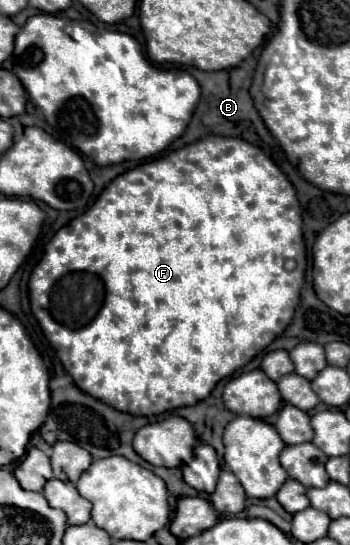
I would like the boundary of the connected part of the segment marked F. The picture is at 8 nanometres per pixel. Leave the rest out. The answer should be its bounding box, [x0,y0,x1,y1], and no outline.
[29,135,305,415]

